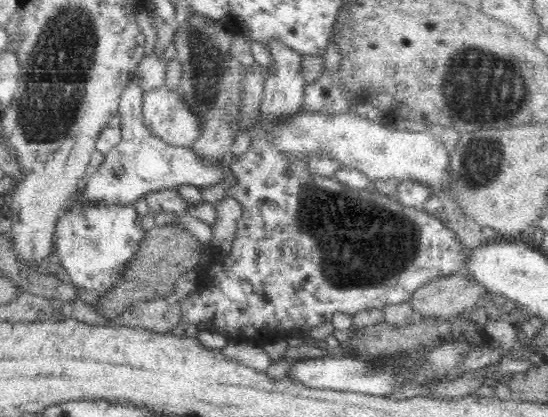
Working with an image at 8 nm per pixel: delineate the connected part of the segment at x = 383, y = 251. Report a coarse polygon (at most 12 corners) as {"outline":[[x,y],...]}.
{"outline":[[264,49],[261,130],[225,190],[224,278],[187,326],[260,342],[409,302],[470,250],[270,141],[302,56]]}

